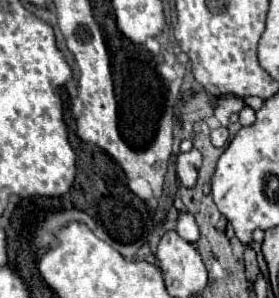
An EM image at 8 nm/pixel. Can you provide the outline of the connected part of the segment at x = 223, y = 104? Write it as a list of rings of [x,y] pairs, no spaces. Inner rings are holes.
[[[224,94],[224,96],[218,96],[216,104],[218,104],[218,108],[214,110],[216,118],[220,120],[222,126],[228,127],[230,116],[235,112],[239,112],[244,107],[244,100],[238,98],[238,96],[234,96],[234,94]]]

